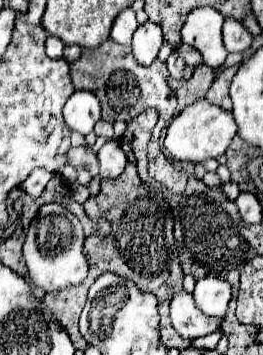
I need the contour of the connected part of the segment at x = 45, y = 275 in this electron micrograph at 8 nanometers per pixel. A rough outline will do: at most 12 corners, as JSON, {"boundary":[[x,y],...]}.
{"boundary":[[62,204],[26,230],[28,278],[44,292],[88,274],[84,230]]}

